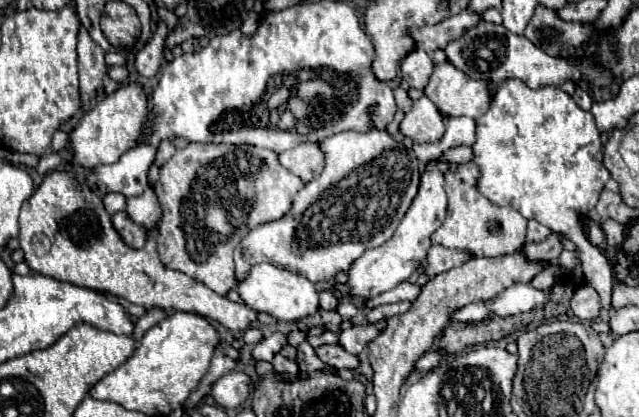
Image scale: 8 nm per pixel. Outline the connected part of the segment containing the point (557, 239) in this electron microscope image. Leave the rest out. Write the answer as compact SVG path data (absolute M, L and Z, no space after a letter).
M552 233L548 239L544 239L542 243L528 243L524 247L526 255L530 255L530 259L558 259L560 251L564 249L564 235L562 233Z

